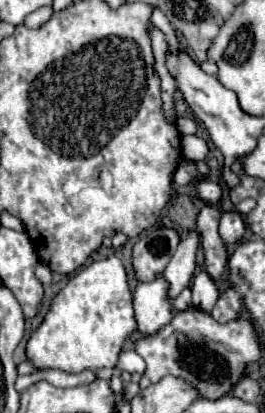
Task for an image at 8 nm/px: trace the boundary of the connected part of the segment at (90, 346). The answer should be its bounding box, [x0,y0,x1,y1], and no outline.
[27,255,137,373]

